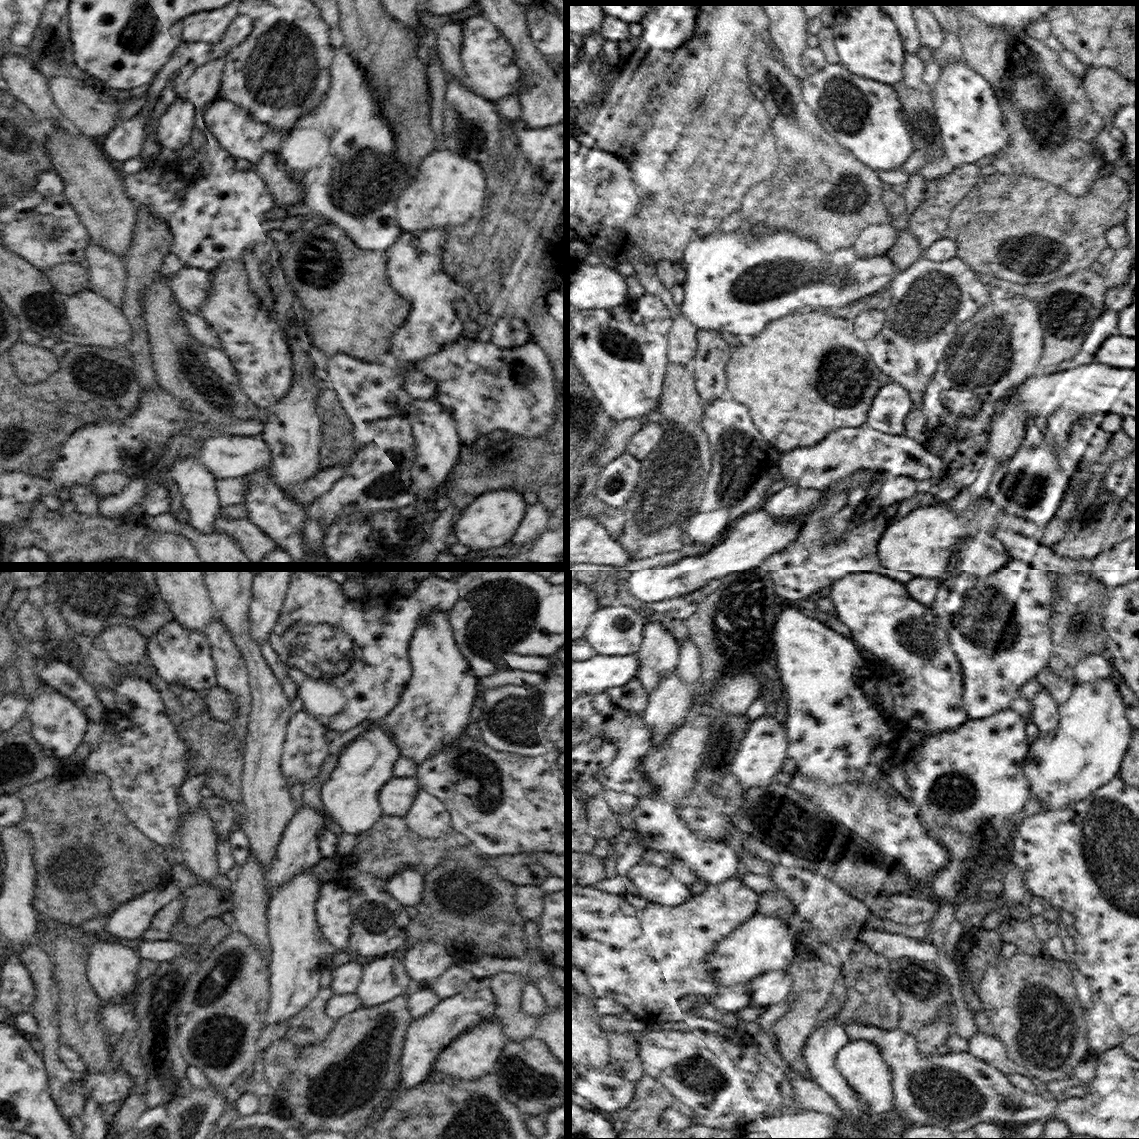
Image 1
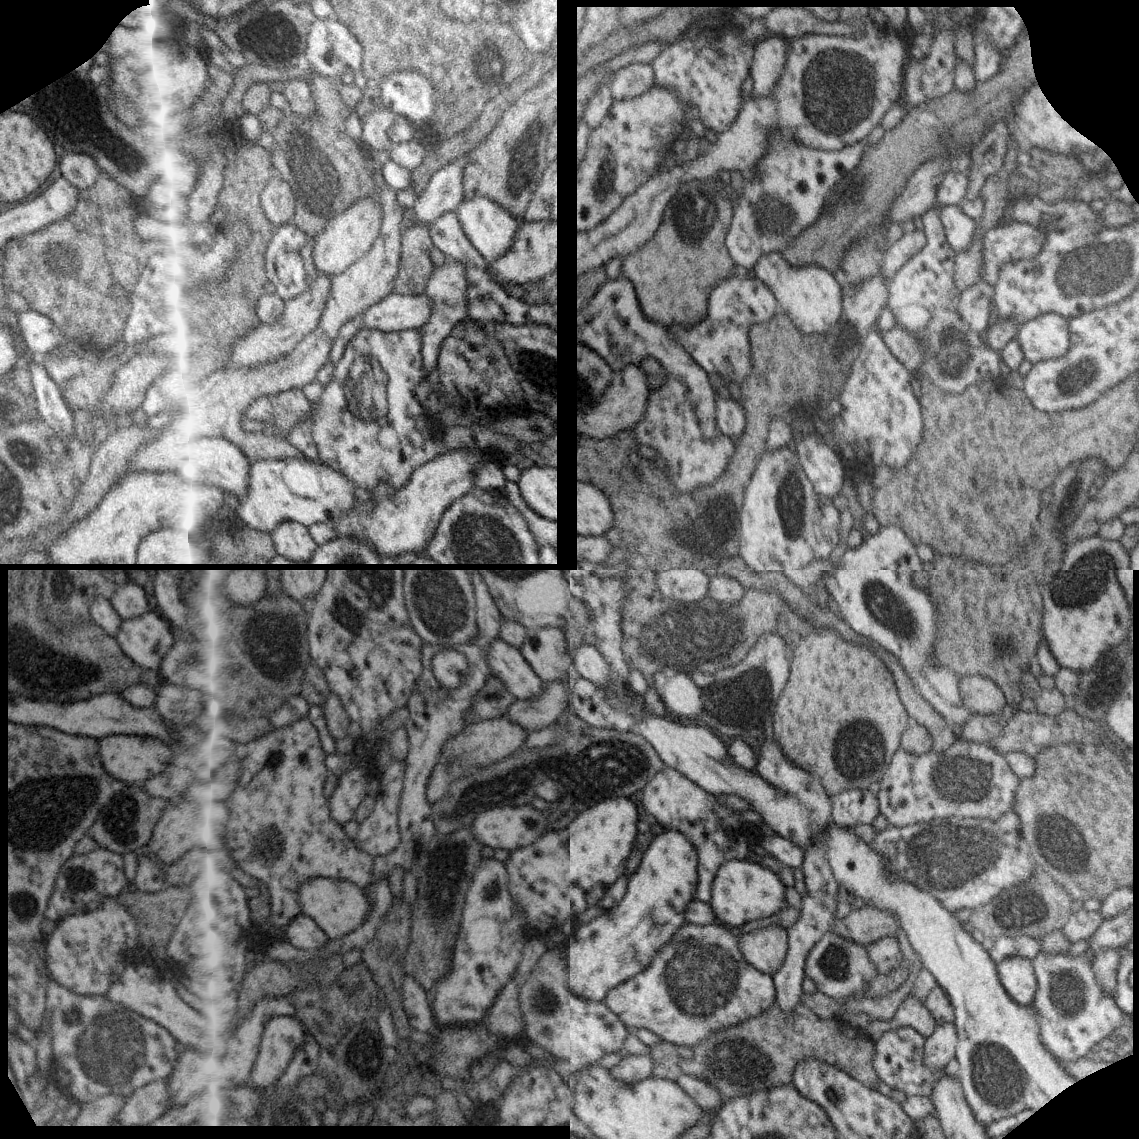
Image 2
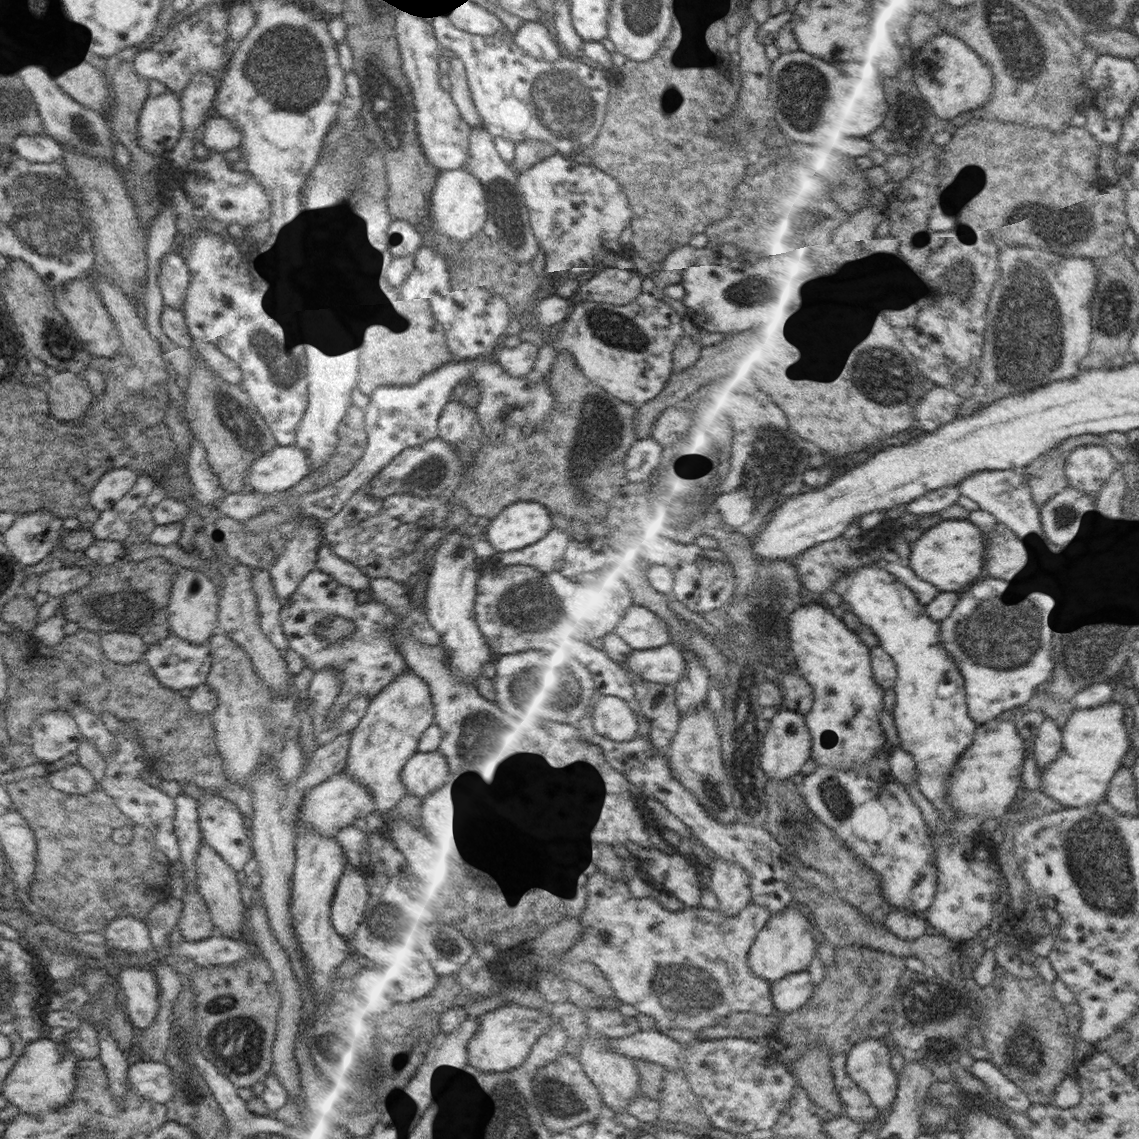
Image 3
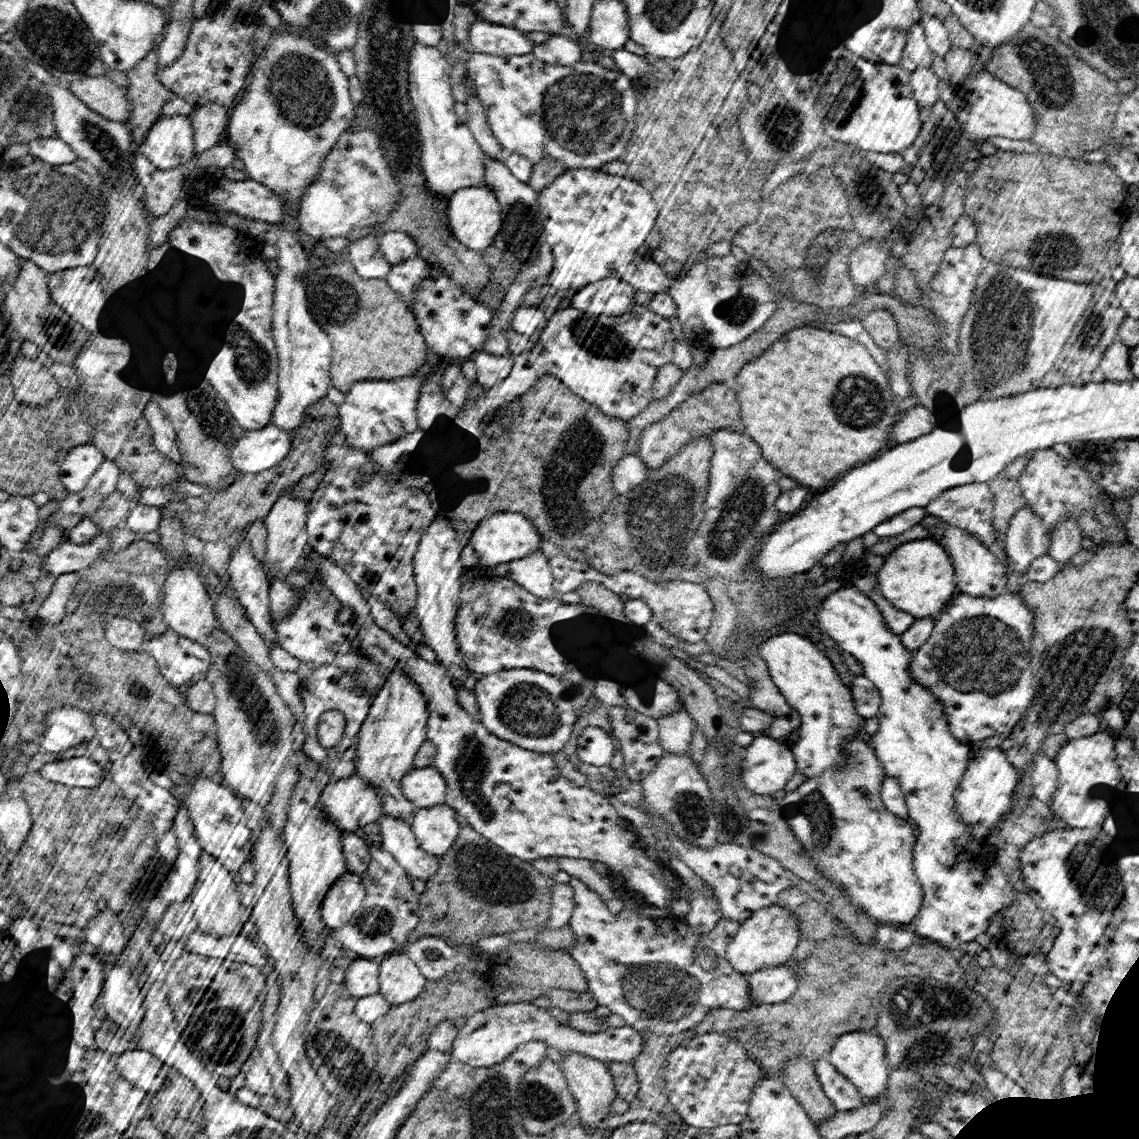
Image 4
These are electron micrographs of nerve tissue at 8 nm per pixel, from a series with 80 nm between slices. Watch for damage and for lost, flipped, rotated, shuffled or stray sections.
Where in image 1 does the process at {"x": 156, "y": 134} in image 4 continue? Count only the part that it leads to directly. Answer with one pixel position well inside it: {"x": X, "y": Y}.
{"x": 176, "y": 127}

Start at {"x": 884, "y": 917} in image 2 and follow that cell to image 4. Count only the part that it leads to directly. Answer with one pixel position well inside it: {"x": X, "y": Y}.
{"x": 1007, "y": 493}

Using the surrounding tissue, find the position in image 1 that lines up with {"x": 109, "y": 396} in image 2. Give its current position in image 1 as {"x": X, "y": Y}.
{"x": 203, "y": 896}

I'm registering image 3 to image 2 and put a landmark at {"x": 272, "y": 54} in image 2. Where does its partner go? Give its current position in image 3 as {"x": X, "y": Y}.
{"x": 2, "y": 586}

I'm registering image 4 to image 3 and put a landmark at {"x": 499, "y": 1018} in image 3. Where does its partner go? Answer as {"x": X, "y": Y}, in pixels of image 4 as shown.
{"x": 485, "y": 1021}

